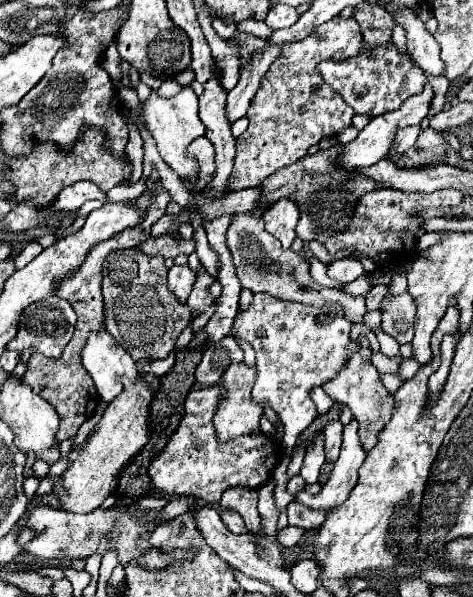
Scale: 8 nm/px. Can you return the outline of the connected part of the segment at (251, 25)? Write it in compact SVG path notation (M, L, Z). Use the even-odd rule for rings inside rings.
M242 20L236 30L236 34L253 34L262 39L268 38L268 32L270 28L262 20Z

